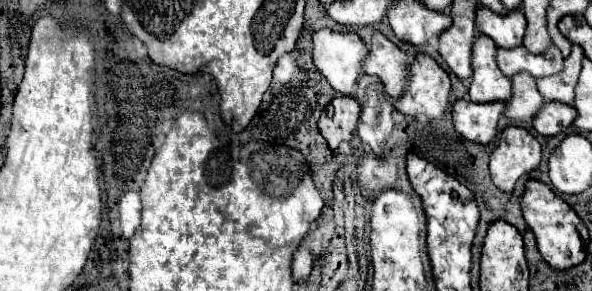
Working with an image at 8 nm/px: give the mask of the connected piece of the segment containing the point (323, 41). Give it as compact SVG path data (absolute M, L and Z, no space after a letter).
M322 28L316 30L312 34L312 60L316 64L316 68L320 70L320 74L330 82L330 86L342 94L342 96L354 96L354 86L358 76L362 74L362 62L368 54L368 48L364 46L364 42L360 40L360 36L356 32L334 32L330 28Z

